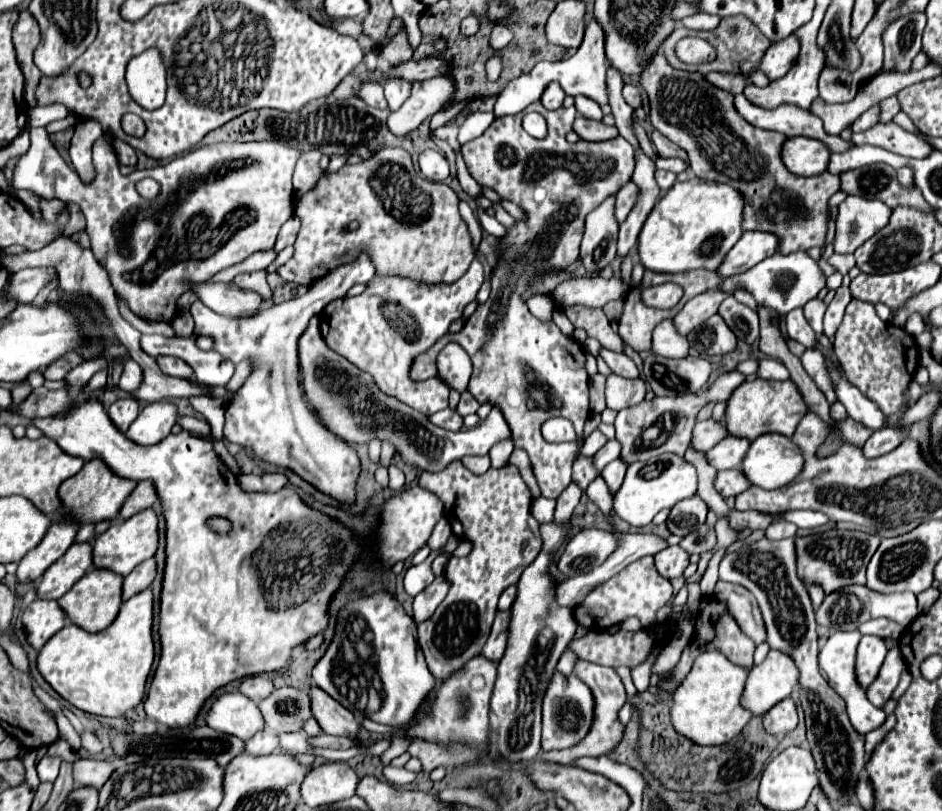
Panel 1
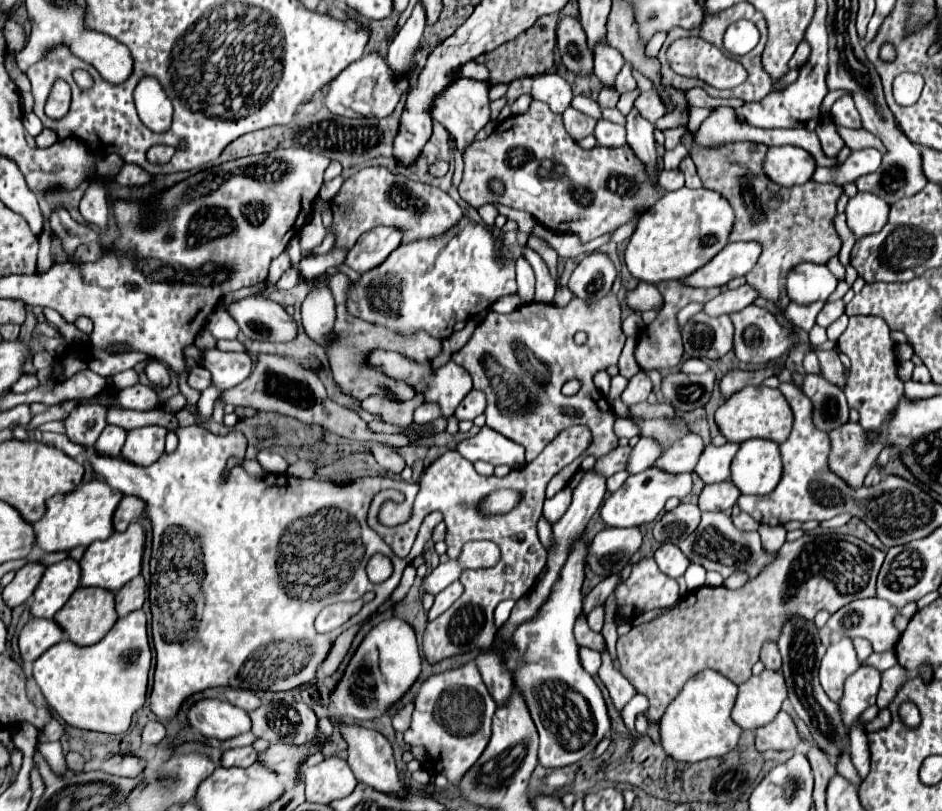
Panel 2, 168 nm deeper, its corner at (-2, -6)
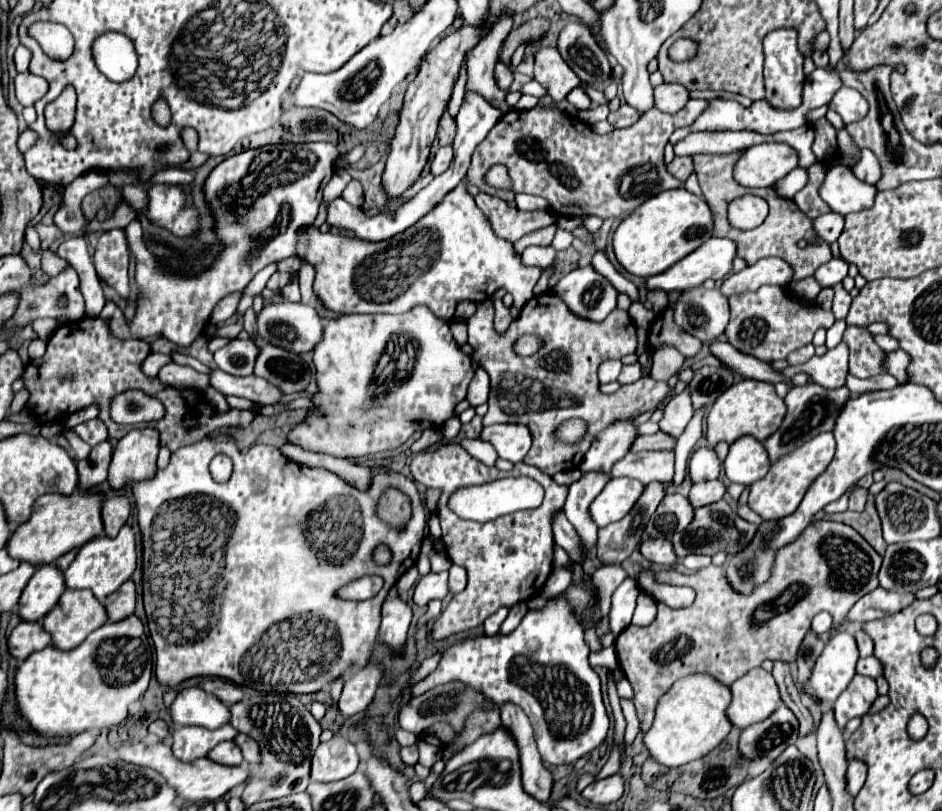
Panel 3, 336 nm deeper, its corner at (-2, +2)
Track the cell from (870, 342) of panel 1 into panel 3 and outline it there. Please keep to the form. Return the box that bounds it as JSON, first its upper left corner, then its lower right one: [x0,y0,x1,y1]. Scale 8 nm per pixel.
[843,327,885,377]

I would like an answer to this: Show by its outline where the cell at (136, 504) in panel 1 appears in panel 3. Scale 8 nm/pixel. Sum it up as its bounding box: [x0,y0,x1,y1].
[101,495,131,537]

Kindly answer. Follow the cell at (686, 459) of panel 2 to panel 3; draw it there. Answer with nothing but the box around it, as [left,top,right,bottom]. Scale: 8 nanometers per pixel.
[611,451,673,483]

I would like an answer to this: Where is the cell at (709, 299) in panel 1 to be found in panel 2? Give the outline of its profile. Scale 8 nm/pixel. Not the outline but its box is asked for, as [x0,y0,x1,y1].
[703,285,759,317]

